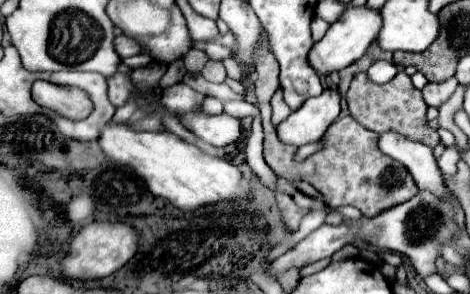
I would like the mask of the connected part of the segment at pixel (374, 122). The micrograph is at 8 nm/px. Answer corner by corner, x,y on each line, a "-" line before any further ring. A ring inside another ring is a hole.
400,71
392,81
384,83
384,85
372,83
366,73
358,73
350,83
346,101
348,101
350,115
370,131
376,131
376,133
396,131
408,139
414,139
414,141
420,141
420,143
432,147
432,149
440,143
436,129
428,127
428,121
426,121
428,105
424,103
422,93
412,85
410,77
404,71

